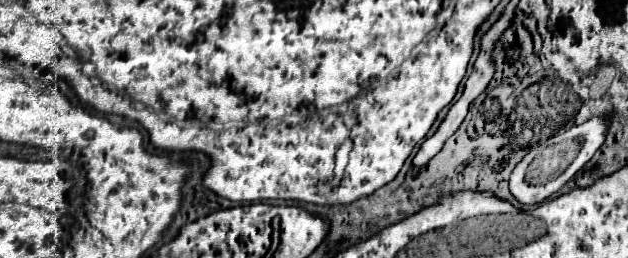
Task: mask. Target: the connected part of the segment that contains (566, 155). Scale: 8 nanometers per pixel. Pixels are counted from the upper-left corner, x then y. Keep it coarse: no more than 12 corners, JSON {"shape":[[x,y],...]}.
{"shape":[[609,117],[531,147],[509,179],[521,205],[557,193],[603,145]]}

